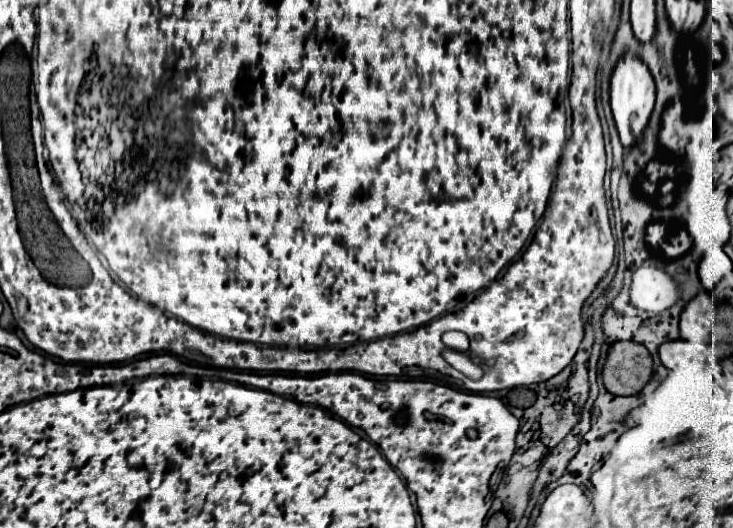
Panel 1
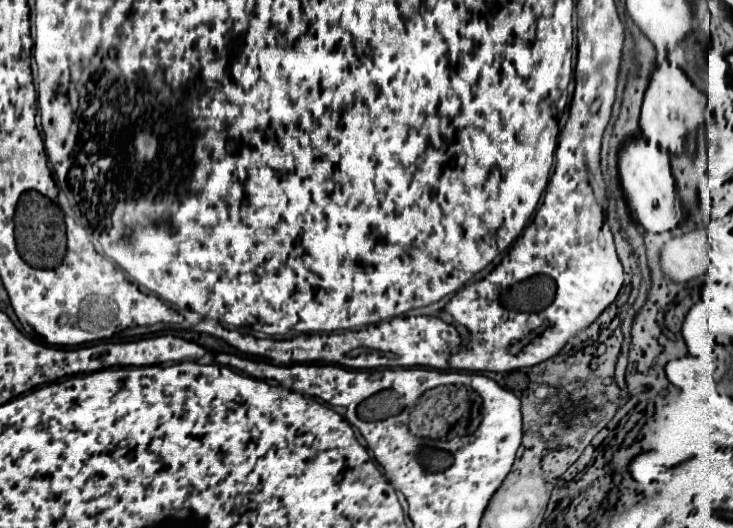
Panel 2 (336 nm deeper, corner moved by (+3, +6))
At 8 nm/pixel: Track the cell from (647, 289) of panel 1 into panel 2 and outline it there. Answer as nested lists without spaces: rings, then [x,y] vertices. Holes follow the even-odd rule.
[[[694,230],[670,240],[660,252],[660,266],[672,282],[688,282],[706,274],[708,242],[706,230]]]

